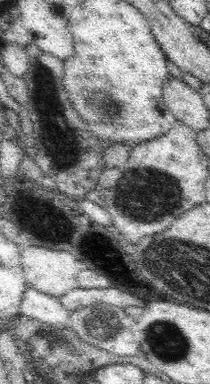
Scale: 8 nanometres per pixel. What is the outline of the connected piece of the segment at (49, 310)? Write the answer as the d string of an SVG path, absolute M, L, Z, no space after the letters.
M26 285L20 304L20 313L57 329L71 328L70 311L55 297Z

